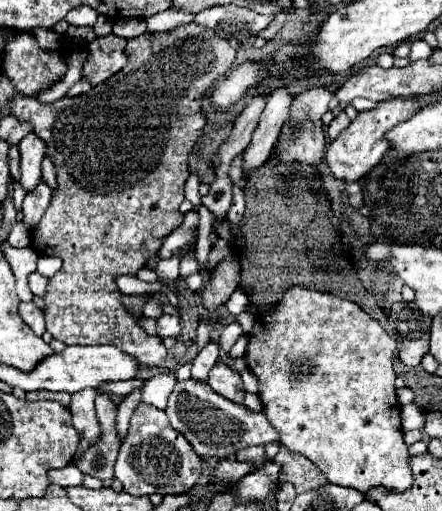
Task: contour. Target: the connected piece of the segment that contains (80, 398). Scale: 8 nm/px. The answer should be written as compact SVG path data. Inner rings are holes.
M84 389L82 393L74 393L72 395L72 403L70 403L70 411L72 411L72 423L80 433L80 451L76 455L74 461L80 459L80 455L88 449L88 445L92 445L98 435L100 435L100 425L94 413L94 397L96 397L96 389Z

